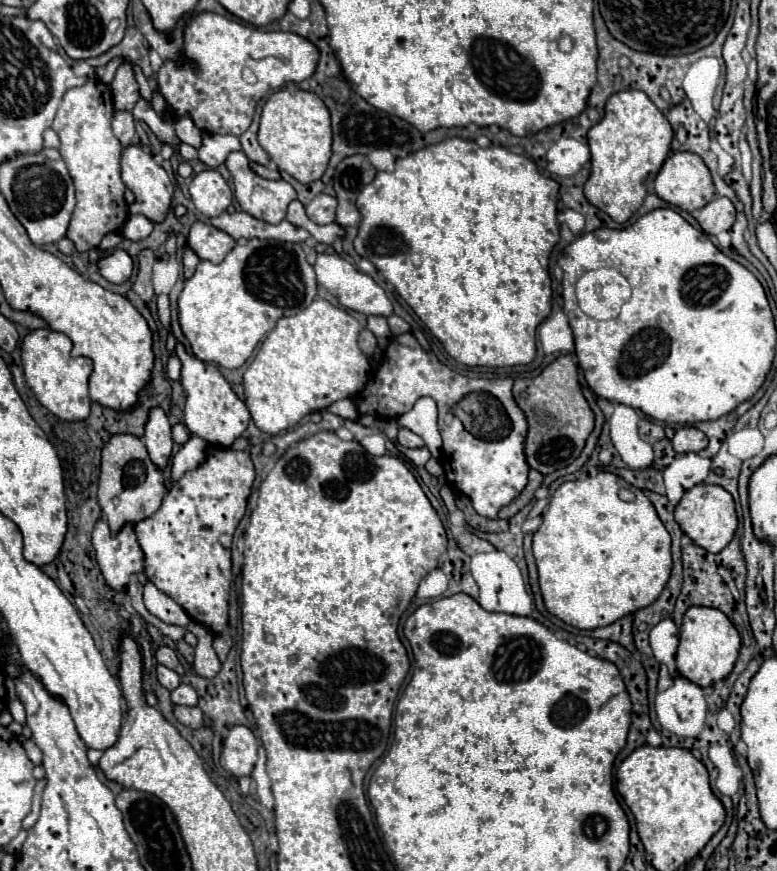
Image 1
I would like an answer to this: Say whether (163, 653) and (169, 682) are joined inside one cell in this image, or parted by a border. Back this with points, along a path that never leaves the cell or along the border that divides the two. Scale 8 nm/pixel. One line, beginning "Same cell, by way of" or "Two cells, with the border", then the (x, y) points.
Two cells, with the border (159, 663), (163, 664), (164, 666), (167, 666), (168, 668), (171, 668), (172, 670), (175, 670), (183, 678)

